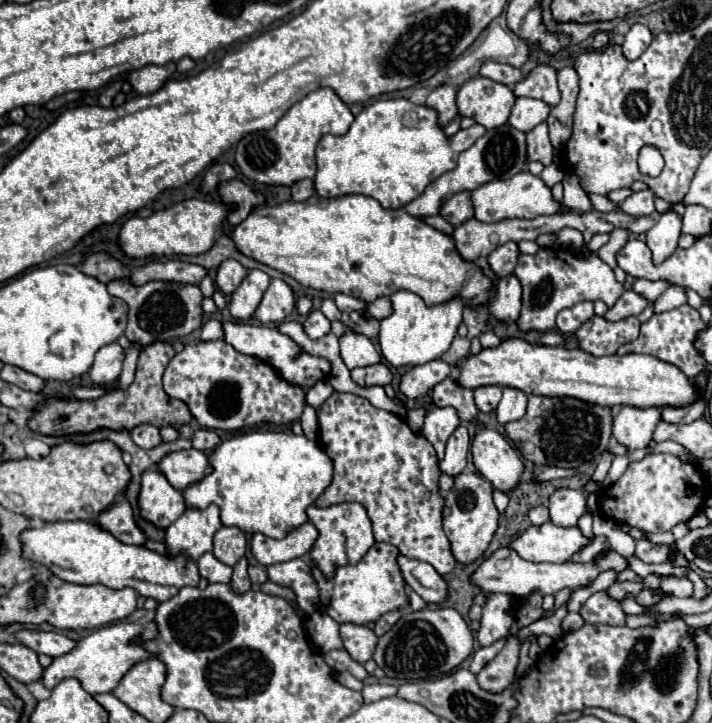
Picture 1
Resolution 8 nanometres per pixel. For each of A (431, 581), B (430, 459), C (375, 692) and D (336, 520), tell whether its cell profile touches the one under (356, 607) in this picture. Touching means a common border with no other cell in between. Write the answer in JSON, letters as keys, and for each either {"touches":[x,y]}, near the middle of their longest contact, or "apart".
{"A":{"touches":[401,571]},"B":{"touches":[390,544]},"C":"apart","D":{"touches":[339,565]}}

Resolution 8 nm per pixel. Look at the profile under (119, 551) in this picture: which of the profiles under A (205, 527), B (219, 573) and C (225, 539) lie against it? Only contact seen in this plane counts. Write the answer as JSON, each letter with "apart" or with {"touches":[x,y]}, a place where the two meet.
{"A":{"touches":[182,554]},"B":{"touches":[198,569]},"C":"apart"}

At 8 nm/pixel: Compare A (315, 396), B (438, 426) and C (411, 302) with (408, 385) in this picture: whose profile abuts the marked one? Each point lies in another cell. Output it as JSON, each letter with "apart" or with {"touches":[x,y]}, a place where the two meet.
{"A":"apart","B":"apart","C":{"touches":[423,363]}}

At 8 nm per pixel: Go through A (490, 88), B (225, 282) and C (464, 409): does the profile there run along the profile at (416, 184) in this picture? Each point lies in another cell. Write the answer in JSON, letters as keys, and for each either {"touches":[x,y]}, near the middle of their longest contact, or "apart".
{"A":{"touches":[481,125]},"B":"apart","C":"apart"}

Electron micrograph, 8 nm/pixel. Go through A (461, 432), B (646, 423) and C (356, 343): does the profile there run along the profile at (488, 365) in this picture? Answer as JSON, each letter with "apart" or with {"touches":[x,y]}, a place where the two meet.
{"A":"apart","B":{"touches":[640,407]},"C":"apart"}

